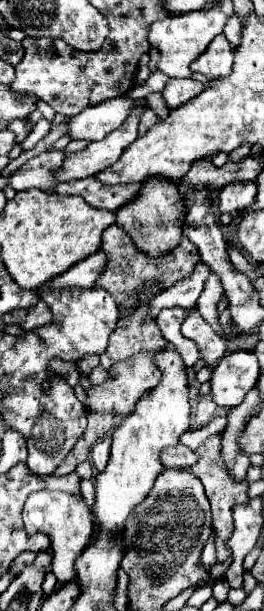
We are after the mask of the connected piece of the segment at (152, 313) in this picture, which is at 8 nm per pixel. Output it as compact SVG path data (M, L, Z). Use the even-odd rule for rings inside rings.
M197 263L189 277L177 281L169 289L165 289L161 295L151 299L147 318L156 319L161 309L175 307L175 305L191 309L203 291L203 283L205 283L207 275L209 275L209 269L205 269L205 265L201 265L201 263Z

